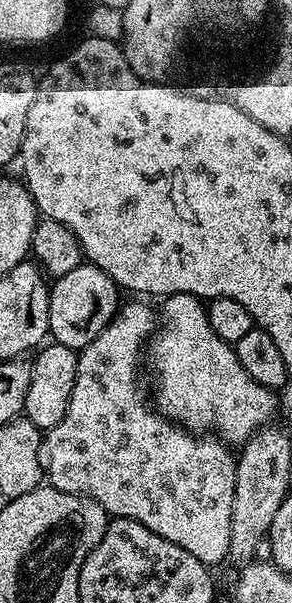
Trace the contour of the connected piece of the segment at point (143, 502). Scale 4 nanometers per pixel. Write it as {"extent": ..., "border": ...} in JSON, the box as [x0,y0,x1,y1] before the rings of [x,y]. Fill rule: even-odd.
{"extent":[41,300,236,564],"border":[[[135,300],[139,302],[124,301],[115,313],[115,317],[104,330],[95,337],[85,349],[78,351],[77,360],[77,380],[73,380],[73,396],[69,396],[69,408],[65,408],[65,416],[53,427],[46,431],[41,442],[41,461],[45,471],[45,478],[50,485],[57,487],[61,492],[70,494],[81,494],[84,498],[91,498],[95,502],[100,502],[108,515],[117,518],[128,518],[134,522],[145,524],[157,536],[185,548],[197,560],[208,564],[226,559],[229,555],[229,532],[231,531],[231,521],[233,520],[233,496],[235,495],[235,460],[236,455],[230,454],[228,443],[218,437],[194,438],[187,430],[182,430],[182,425],[176,424],[171,418],[164,416],[154,405],[147,403],[147,394],[143,391],[143,386],[139,383],[139,361],[145,358],[145,343],[156,333],[157,330],[157,310],[150,306],[150,301]]]}

